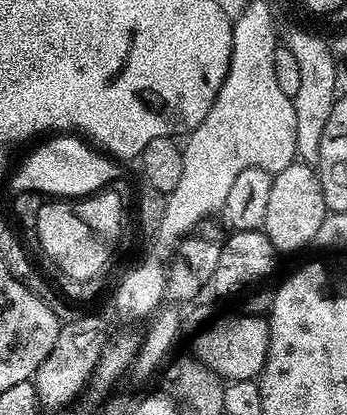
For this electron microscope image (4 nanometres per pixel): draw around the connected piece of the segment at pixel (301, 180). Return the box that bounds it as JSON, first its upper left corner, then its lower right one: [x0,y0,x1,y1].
[263,159,326,254]

